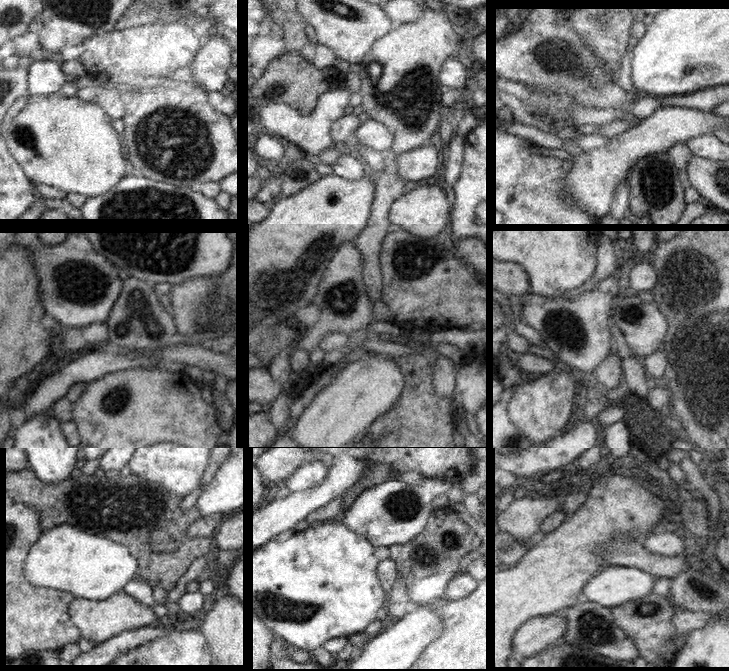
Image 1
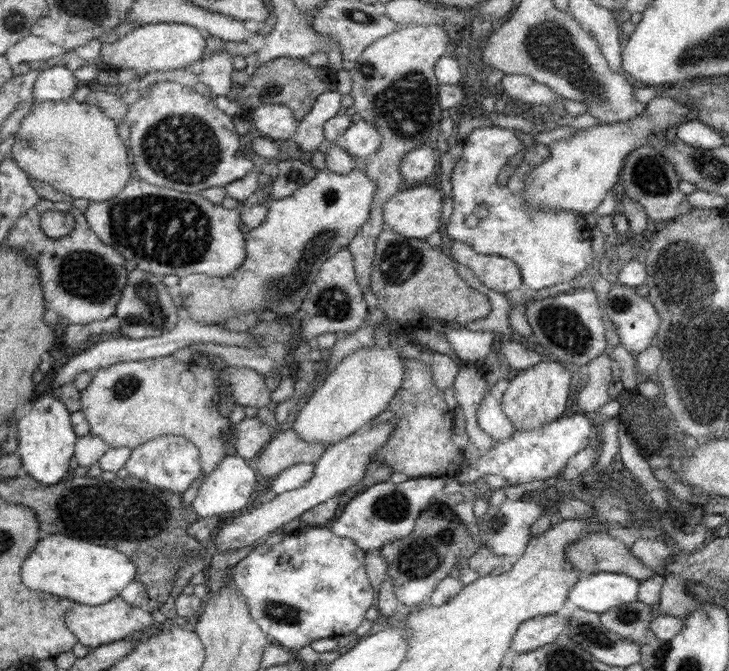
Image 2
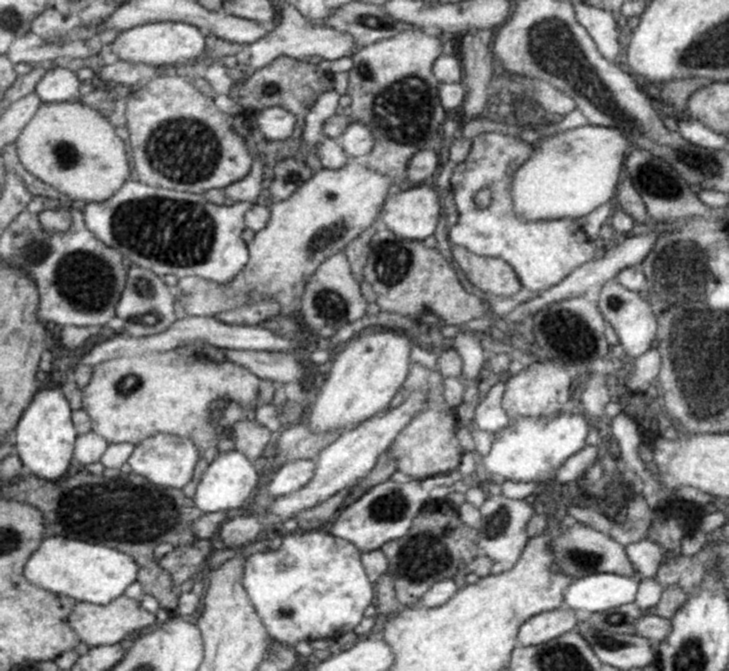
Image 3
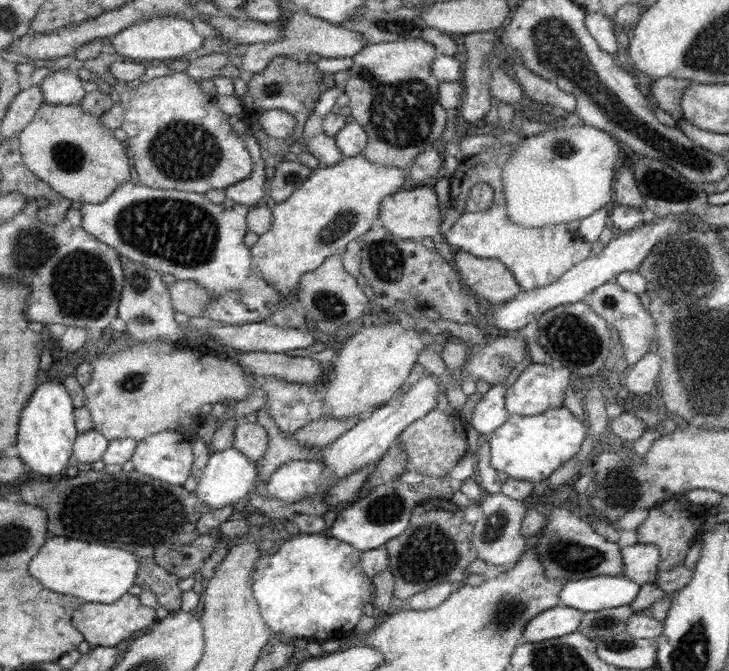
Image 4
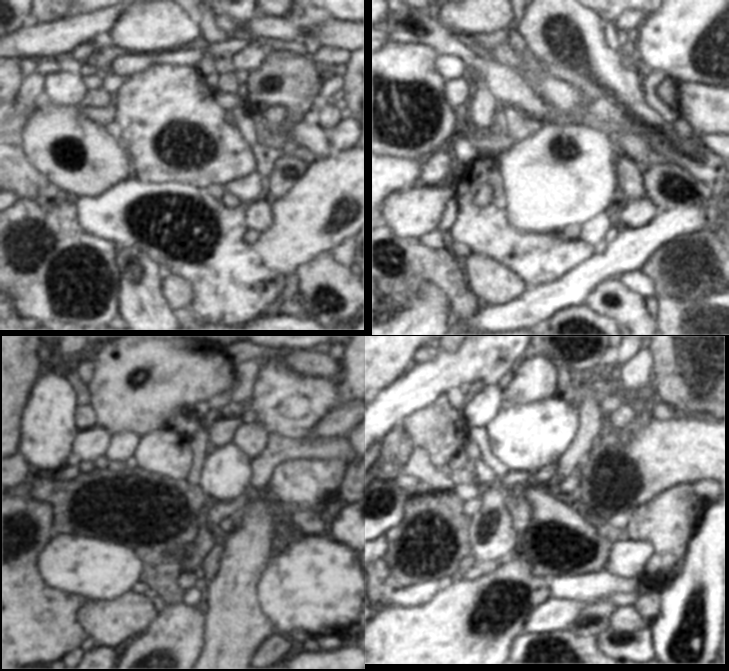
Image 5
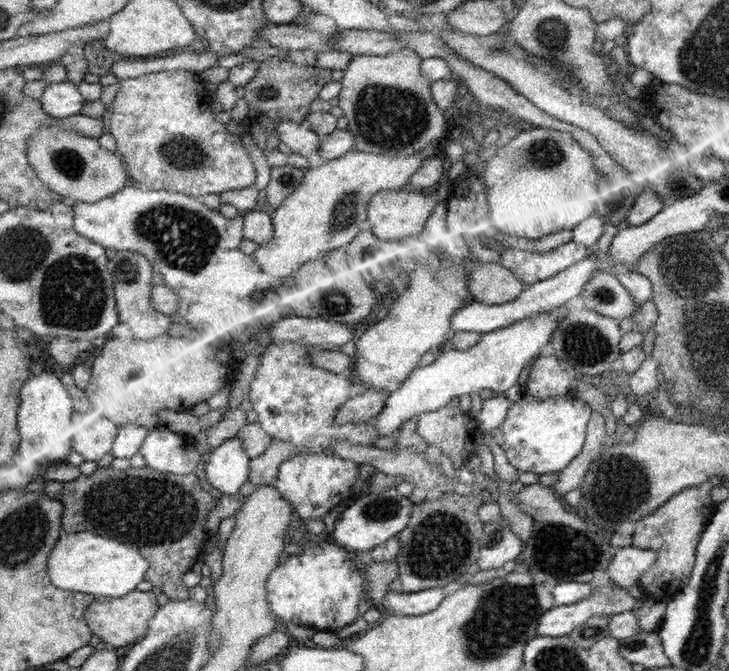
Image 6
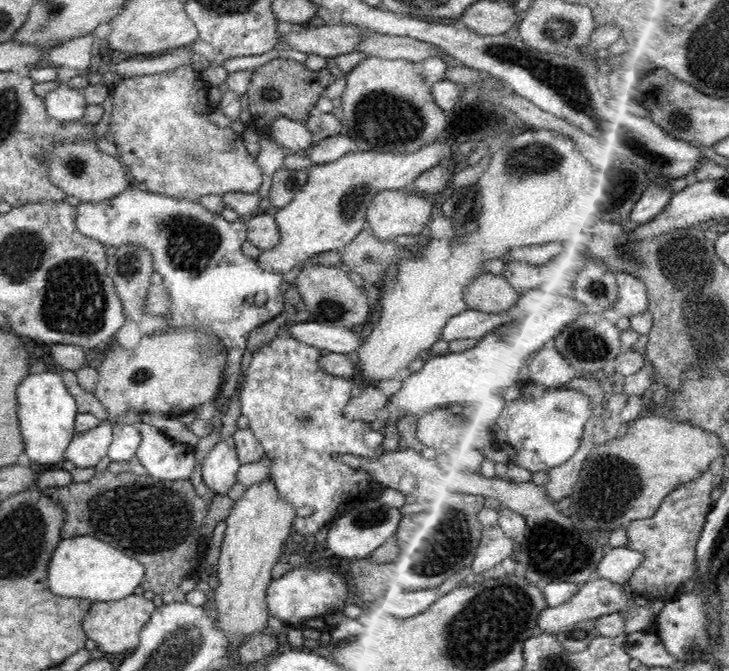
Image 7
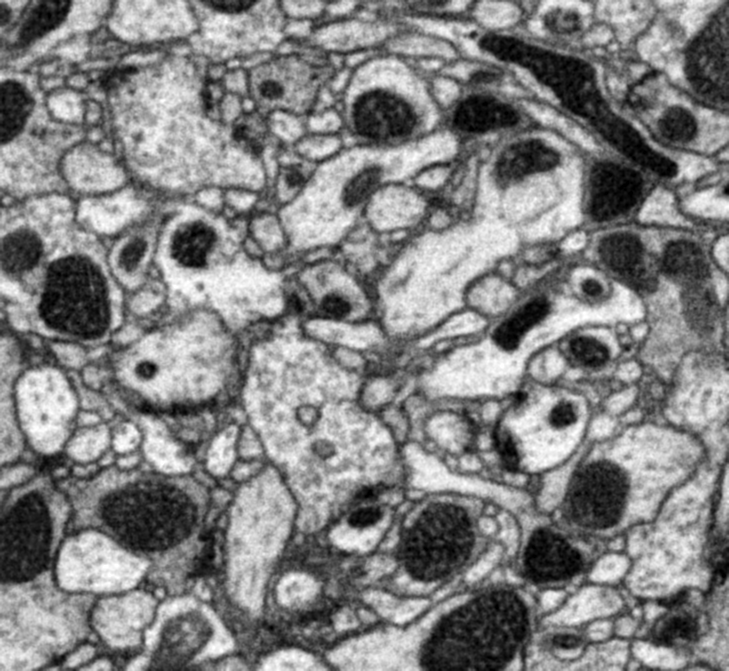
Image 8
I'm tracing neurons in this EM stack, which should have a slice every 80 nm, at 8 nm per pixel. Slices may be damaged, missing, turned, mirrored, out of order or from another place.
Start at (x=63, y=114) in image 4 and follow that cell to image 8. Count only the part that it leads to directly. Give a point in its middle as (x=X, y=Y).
(x=88, y=171)

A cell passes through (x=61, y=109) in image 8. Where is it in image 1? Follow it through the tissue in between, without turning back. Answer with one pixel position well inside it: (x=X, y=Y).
(x=46, y=78)

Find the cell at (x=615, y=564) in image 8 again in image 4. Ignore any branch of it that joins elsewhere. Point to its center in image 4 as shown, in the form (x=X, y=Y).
(x=640, y=561)

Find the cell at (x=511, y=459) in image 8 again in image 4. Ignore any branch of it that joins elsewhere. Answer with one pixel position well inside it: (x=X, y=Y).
(x=528, y=449)

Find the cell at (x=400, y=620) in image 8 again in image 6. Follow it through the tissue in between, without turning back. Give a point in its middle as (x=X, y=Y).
(x=426, y=601)

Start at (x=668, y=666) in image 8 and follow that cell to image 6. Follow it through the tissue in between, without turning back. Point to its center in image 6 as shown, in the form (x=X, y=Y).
(x=645, y=649)

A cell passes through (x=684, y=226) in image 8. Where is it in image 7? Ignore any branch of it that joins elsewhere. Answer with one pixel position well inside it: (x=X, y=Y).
(x=656, y=199)

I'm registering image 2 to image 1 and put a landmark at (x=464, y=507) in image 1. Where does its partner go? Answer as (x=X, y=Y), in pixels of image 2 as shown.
(x=454, y=509)

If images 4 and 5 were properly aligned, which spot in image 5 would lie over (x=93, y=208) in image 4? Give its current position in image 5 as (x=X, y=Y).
(x=92, y=202)

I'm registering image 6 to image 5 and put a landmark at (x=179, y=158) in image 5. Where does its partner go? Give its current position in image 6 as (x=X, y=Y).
(x=175, y=166)

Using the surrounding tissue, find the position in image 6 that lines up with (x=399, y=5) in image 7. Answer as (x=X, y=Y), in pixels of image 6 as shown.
(x=396, y=3)

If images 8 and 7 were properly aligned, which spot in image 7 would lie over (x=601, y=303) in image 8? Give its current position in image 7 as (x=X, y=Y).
(x=603, y=299)

